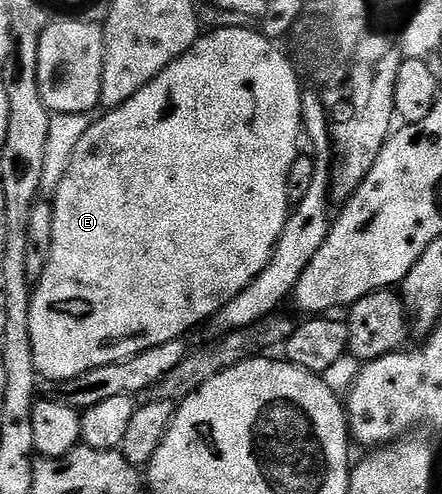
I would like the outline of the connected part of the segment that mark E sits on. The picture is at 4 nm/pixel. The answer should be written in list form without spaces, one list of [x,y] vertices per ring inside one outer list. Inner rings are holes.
[[[218,28],[206,31],[191,46],[191,50],[187,50],[187,54],[183,54],[178,60],[171,62],[171,66],[167,66],[152,82],[147,86],[143,86],[143,90],[139,90],[139,94],[127,98],[127,102],[123,102],[123,106],[110,108],[104,114],[101,114],[105,116],[99,117],[98,120],[94,119],[90,123],[87,134],[83,134],[83,138],[79,138],[79,146],[75,146],[75,154],[71,154],[69,169],[66,170],[64,178],[56,186],[55,195],[57,197],[52,197],[51,200],[53,217],[55,218],[55,230],[51,238],[51,258],[47,262],[43,274],[35,282],[33,297],[31,298],[31,310],[29,311],[29,317],[31,318],[31,350],[35,350],[37,375],[42,381],[73,380],[76,376],[87,374],[87,370],[95,370],[99,366],[114,364],[120,360],[131,358],[135,354],[143,354],[147,350],[151,350],[151,346],[163,346],[163,342],[182,339],[186,335],[184,332],[191,331],[196,324],[201,324],[204,320],[212,321],[217,312],[223,310],[223,306],[227,306],[227,302],[231,302],[231,298],[238,296],[264,270],[267,262],[271,262],[275,246],[283,234],[283,226],[289,220],[291,205],[287,194],[287,178],[291,174],[291,166],[297,161],[299,155],[297,143],[303,140],[303,125],[301,123],[303,87],[301,88],[300,82],[297,81],[299,72],[294,61],[286,53],[285,57],[277,48],[280,47],[274,41],[262,36],[260,31],[252,28]]]

